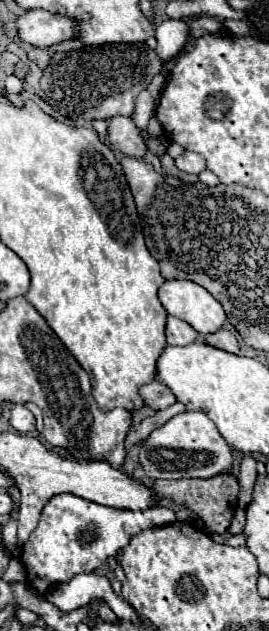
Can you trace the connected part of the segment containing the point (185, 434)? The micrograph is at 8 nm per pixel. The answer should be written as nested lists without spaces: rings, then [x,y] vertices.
[[[181,412],[163,426],[155,428],[149,438],[141,442],[139,460],[145,474],[153,480],[179,478],[211,478],[231,470],[231,448],[217,432],[215,424],[203,412]]]

